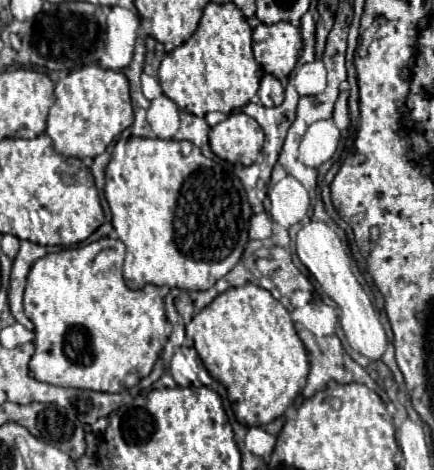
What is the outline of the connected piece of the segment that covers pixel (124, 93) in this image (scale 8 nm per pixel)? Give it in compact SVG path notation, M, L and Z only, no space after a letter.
M86 65L68 73L56 85L56 101L50 107L46 133L54 141L54 151L64 157L96 157L106 151L116 135L132 125L134 113L130 103L130 87L122 71Z

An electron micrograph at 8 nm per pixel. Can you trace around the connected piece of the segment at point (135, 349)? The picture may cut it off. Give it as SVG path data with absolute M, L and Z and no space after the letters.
M102 237L88 245L48 253L34 263L34 269L30 269L30 277L26 279L24 297L24 313L34 323L34 357L30 359L30 377L58 387L122 393L138 385L140 379L152 371L168 339L164 299L156 285L148 284L140 291L126 287L122 279L124 253L126 249L120 239Z

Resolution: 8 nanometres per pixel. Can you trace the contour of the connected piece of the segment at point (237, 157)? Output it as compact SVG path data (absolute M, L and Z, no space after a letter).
M232 113L208 133L210 149L228 163L252 165L264 143L264 133L256 119L246 113Z

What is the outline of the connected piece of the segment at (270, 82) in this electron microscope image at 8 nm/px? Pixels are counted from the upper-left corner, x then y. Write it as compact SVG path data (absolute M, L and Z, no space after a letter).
M264 73L264 77L260 79L260 89L258 89L258 99L264 107L276 107L284 101L284 87L282 83L270 75Z

